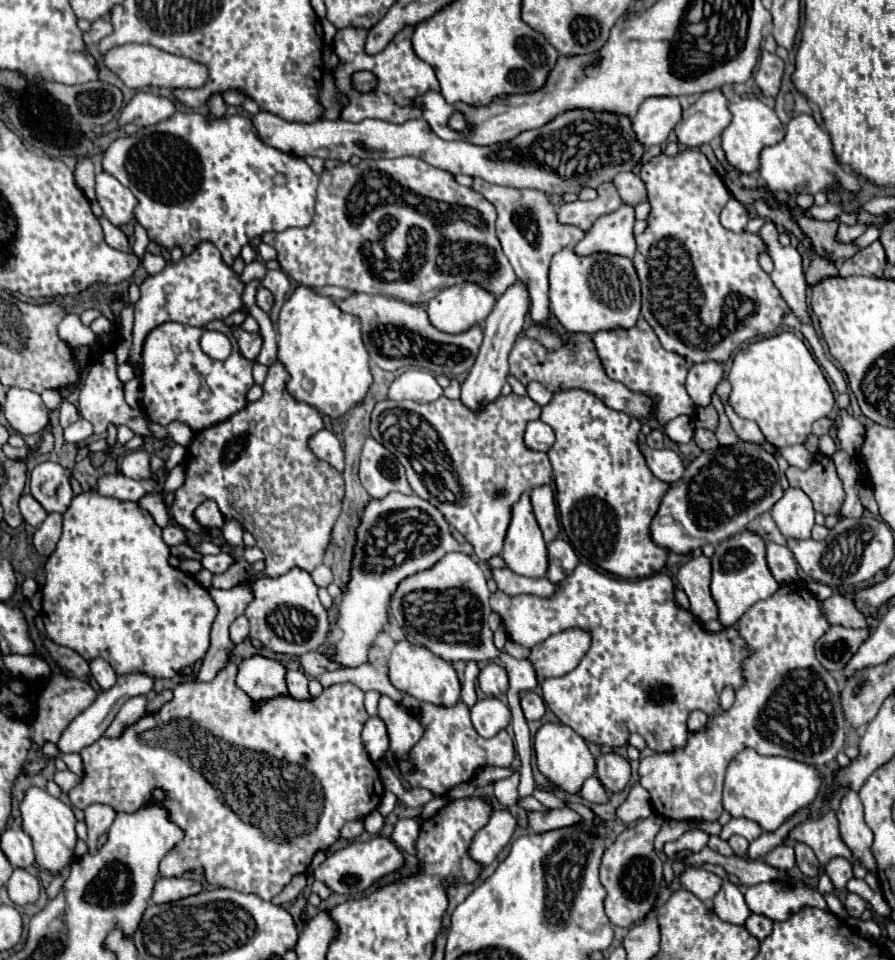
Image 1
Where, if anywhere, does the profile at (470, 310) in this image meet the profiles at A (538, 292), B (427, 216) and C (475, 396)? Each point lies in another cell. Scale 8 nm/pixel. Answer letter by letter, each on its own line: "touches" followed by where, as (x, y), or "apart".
A: apart
B: touches (461, 282)
C: touches (490, 311)

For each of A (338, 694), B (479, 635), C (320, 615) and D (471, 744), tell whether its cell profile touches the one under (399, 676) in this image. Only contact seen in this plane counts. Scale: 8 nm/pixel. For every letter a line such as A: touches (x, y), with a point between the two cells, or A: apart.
A: apart
B: touches (429, 650)
C: apart
D: touches (441, 705)

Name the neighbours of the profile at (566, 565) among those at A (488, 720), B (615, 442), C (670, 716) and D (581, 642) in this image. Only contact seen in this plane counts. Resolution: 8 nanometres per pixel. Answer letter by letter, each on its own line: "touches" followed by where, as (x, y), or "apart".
A: apart
B: touches (572, 547)
C: touches (569, 574)
D: apart

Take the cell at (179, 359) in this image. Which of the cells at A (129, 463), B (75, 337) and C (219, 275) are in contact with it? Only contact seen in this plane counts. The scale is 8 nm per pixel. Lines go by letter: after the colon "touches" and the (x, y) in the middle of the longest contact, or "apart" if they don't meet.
A: apart
B: apart
C: touches (175, 321)

